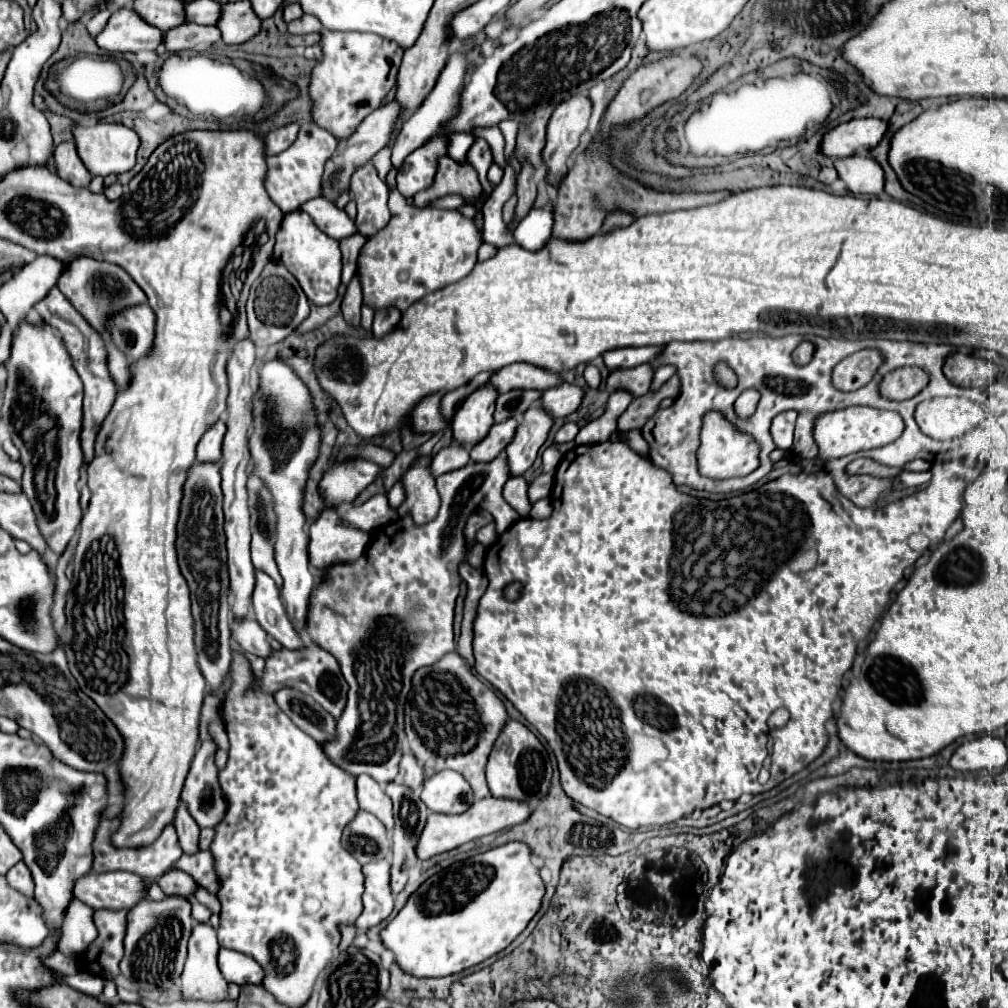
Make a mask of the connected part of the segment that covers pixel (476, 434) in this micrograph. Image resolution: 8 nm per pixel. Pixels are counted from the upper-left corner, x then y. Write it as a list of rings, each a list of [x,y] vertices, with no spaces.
[[[486,383],[462,401],[462,405],[452,417],[454,443],[476,445],[478,441],[482,441],[482,437],[486,437],[494,423],[492,415],[496,397],[498,391],[494,391],[494,385]]]

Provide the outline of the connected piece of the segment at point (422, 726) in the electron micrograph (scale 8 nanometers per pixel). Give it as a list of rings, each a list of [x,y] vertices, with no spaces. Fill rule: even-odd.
[[[456,651],[430,667],[418,669],[412,677],[406,703],[406,735],[410,751],[424,767],[426,777],[454,769],[470,783],[476,799],[488,797],[484,769],[506,719],[506,709],[494,689],[482,683]]]

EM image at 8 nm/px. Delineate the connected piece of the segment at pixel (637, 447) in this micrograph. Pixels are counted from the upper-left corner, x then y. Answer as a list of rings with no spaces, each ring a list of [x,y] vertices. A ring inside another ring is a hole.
[[[626,431],[626,433],[624,433],[624,441],[626,441],[636,453],[640,453],[640,455],[644,455],[644,457],[648,459],[648,443],[642,439],[640,431]]]

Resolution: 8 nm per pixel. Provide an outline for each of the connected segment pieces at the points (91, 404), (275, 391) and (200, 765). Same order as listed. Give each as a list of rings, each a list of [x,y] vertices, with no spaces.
[[[56,287],[48,291],[48,295],[34,305],[34,311],[42,317],[42,321],[50,323],[54,329],[60,331],[64,345],[72,357],[74,369],[80,375],[84,383],[84,407],[82,407],[82,451],[84,451],[84,465],[88,465],[94,459],[94,441],[98,435],[98,429],[102,427],[102,421],[106,419],[106,413],[110,413],[110,407],[116,397],[116,385],[108,373],[106,367],[106,347],[102,343],[102,337],[86,323],[86,319],[70,305],[62,293],[58,293]]]
[[[272,359],[260,367],[258,375],[260,389],[254,397],[254,423],[250,437],[250,453],[254,459],[252,473],[262,479],[262,483],[272,495],[272,505],[276,513],[274,555],[280,575],[284,579],[280,597],[284,601],[286,615],[294,623],[294,629],[302,633],[306,627],[310,595],[314,589],[314,573],[310,571],[308,563],[308,533],[306,519],[302,513],[302,497],[308,479],[308,469],[318,457],[320,431],[316,425],[310,393],[286,363]]]
[[[212,739],[200,745],[182,789],[182,801],[186,803],[190,815],[200,827],[214,827],[228,809],[228,803],[218,783],[214,751],[216,743]]]

